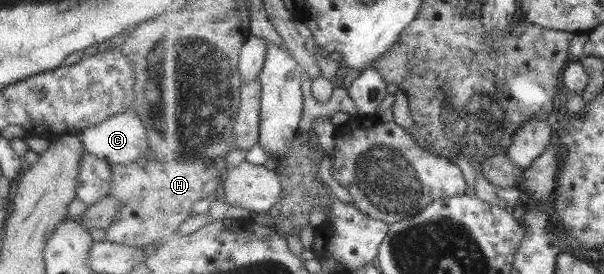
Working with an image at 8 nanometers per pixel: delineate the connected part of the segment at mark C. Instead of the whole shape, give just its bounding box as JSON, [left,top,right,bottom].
[77,108,151,166]

